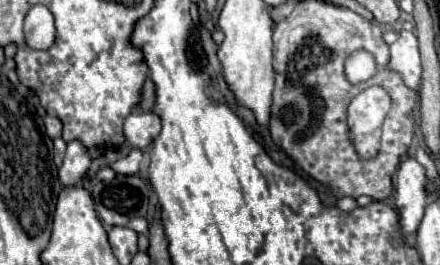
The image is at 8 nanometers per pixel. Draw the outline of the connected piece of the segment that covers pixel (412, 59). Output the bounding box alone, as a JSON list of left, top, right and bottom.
[390,31,422,91]

